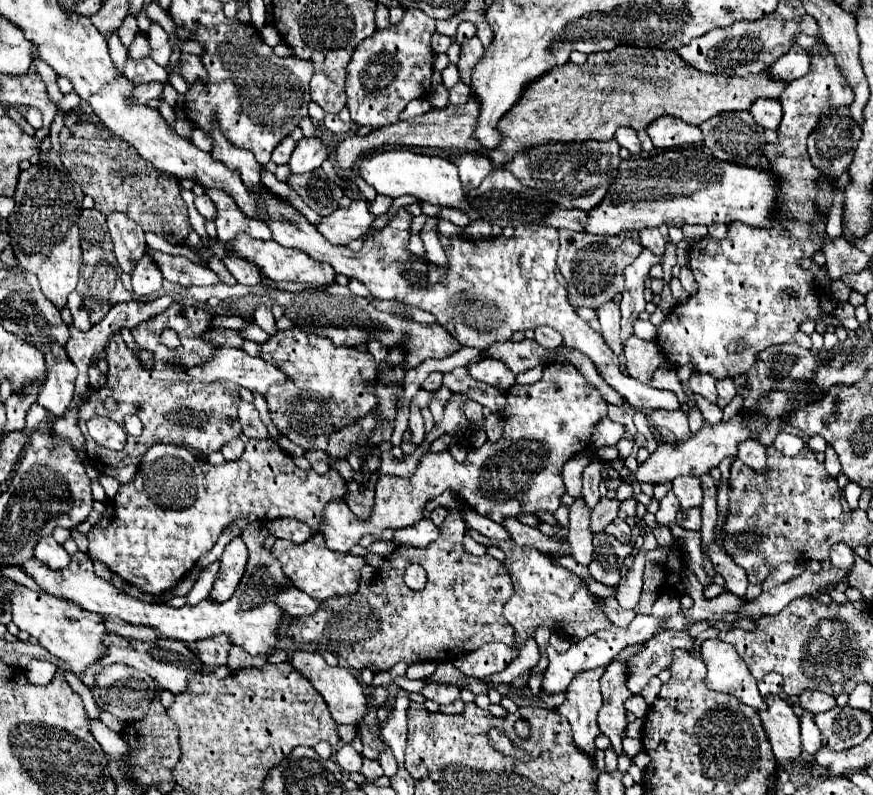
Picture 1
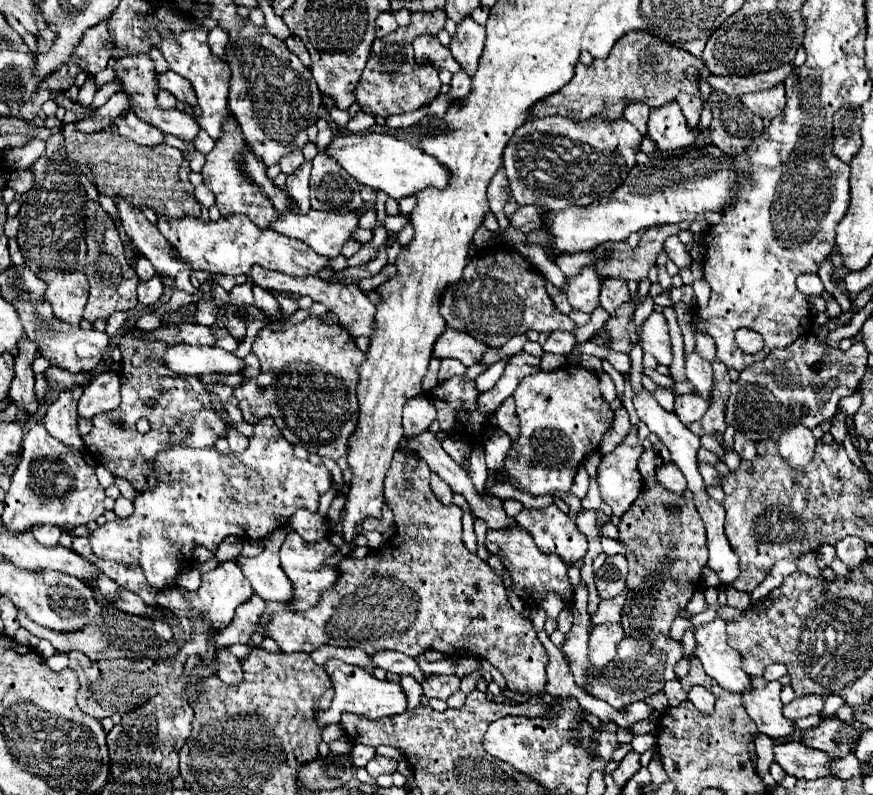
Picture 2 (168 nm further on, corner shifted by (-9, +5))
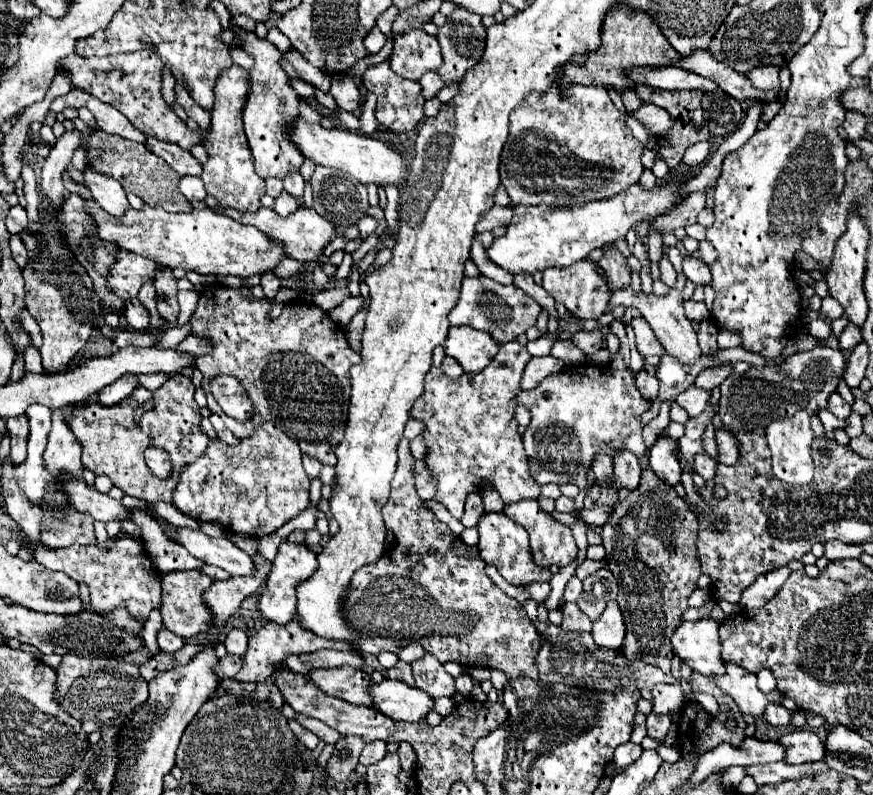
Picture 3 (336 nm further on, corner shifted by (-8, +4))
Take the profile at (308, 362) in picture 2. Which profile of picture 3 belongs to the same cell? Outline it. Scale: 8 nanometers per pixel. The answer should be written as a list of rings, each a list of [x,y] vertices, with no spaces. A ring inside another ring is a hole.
[[[215,285],[215,287],[201,293],[199,305],[197,305],[189,323],[193,327],[191,329],[193,335],[207,337],[215,345],[215,349],[211,353],[207,353],[195,361],[195,367],[201,369],[201,373],[205,375],[201,387],[207,395],[207,407],[213,413],[221,415],[227,429],[231,429],[235,437],[245,439],[253,433],[253,429],[257,425],[273,423],[287,437],[295,439],[303,453],[319,459],[323,465],[337,463],[335,447],[343,439],[345,425],[347,425],[347,413],[349,413],[349,393],[351,393],[349,369],[351,369],[351,365],[361,361],[361,355],[349,347],[341,325],[331,321],[331,317],[323,309],[319,309],[317,305],[301,303],[301,301],[287,303],[277,319],[269,319],[267,299],[249,301],[237,289],[229,289],[223,285]],[[221,373],[237,377],[239,383],[245,387],[245,391],[253,403],[253,409],[255,409],[253,417],[249,417],[245,421],[237,421],[229,415],[223,415],[219,403],[211,395],[211,381],[213,381],[213,377],[217,377]]]

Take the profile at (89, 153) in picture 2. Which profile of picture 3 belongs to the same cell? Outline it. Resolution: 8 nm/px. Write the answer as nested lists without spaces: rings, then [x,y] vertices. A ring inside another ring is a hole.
[[[95,131],[87,145],[87,165],[95,171],[117,179],[125,193],[139,195],[149,207],[161,207],[165,211],[191,211],[191,203],[181,195],[179,181],[181,175],[171,169],[161,157],[155,157],[143,143],[123,139],[119,135],[109,135],[105,131]]]

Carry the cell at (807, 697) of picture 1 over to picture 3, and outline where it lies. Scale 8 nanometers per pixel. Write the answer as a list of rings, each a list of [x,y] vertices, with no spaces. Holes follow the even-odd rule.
[[[769,703],[767,705],[767,723],[775,727],[789,727],[791,725],[791,711],[785,709],[783,705]]]

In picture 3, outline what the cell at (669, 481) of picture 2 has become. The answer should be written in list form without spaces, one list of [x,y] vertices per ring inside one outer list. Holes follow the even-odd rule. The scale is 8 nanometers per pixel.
[[[659,437],[649,453],[653,471],[659,475],[661,481],[669,485],[679,485],[679,477],[681,477],[681,465],[679,461],[675,461],[675,443],[677,441],[669,437]]]

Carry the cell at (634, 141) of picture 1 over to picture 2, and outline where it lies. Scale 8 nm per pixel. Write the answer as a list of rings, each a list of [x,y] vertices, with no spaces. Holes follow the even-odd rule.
[[[632,102],[632,104],[628,104],[628,108],[624,110],[624,118],[626,118],[630,124],[634,124],[640,134],[646,134],[648,114],[650,114],[650,108],[648,108],[646,104],[640,104],[640,102]]]

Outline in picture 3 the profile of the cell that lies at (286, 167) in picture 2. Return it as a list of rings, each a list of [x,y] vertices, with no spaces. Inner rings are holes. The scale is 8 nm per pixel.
[[[293,171],[293,173],[289,173],[289,175],[283,179],[283,187],[285,187],[285,191],[289,191],[291,195],[301,197],[301,195],[303,195],[305,181],[303,181],[303,177],[301,177],[299,171]]]

